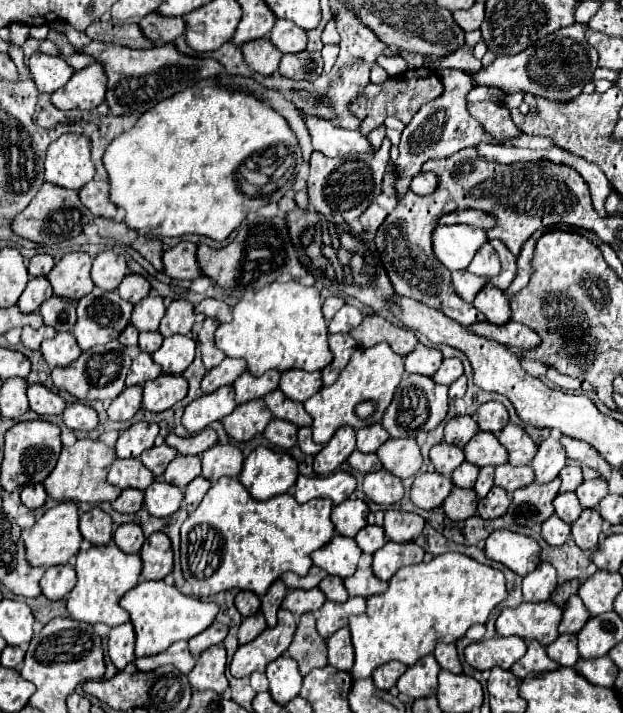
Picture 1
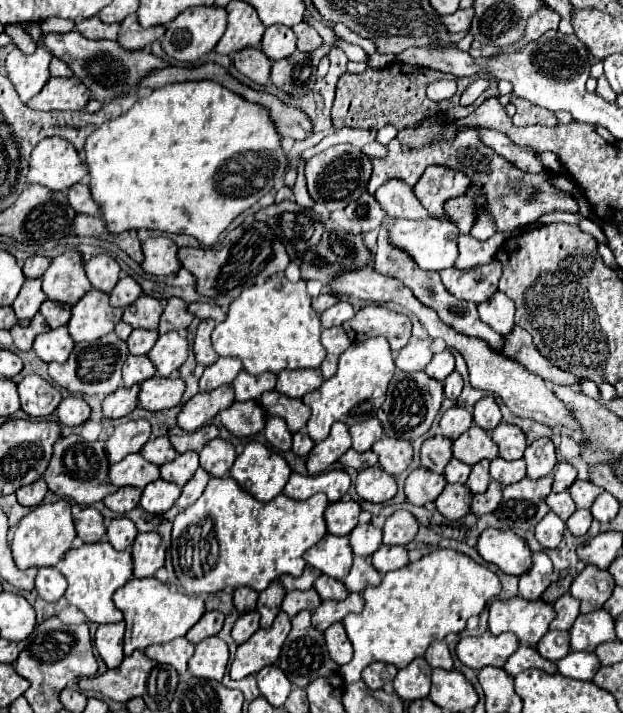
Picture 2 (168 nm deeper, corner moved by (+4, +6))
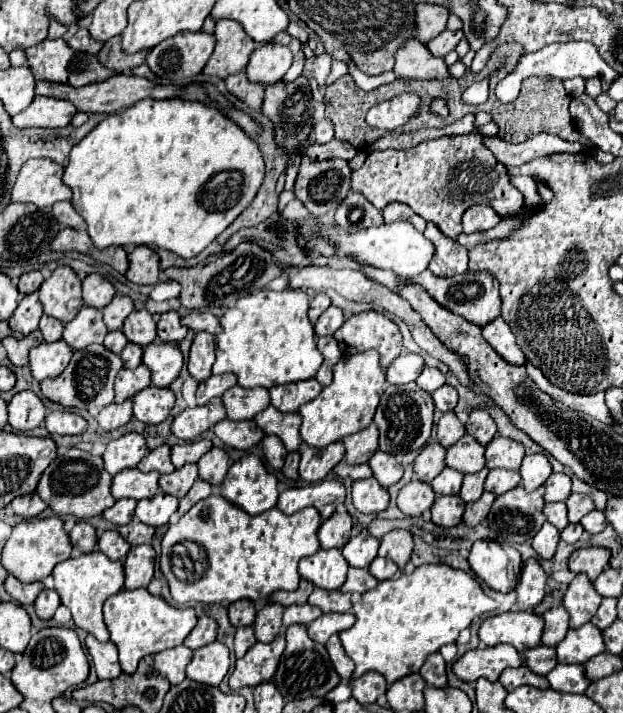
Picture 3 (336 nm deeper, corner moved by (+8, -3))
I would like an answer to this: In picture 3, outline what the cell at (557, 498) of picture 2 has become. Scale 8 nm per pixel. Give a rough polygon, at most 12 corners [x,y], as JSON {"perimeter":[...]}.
{"perimeter":[[563,502],[545,504],[547,520],[563,530],[567,508]]}

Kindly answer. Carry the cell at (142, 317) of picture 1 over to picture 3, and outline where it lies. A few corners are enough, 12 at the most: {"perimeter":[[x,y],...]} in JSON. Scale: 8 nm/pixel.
{"perimeter":[[135,310],[123,334],[139,346],[151,344],[155,322],[147,310]]}

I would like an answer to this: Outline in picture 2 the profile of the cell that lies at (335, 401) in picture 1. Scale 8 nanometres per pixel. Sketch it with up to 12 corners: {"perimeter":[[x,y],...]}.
{"perimeter":[[385,337],[351,343],[303,401],[317,443],[375,417],[395,363]]}

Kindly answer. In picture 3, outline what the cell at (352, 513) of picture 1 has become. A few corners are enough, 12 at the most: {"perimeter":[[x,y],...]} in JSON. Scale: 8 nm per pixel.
{"perimeter":[[335,512],[319,526],[321,548],[343,548],[351,516]]}

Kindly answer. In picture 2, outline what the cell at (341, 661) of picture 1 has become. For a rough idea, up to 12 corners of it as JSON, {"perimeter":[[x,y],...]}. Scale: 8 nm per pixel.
{"perimeter":[[341,623],[325,631],[329,655],[337,665],[351,661],[353,647]]}

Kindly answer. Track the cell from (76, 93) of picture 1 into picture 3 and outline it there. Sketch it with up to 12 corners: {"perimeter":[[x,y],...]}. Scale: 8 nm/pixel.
{"perimeter":[[35,96],[13,116],[17,128],[63,128],[77,108],[69,100]]}

